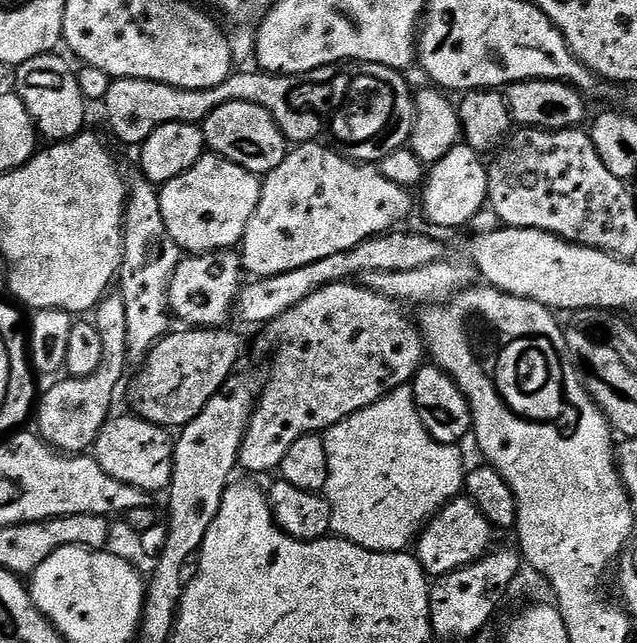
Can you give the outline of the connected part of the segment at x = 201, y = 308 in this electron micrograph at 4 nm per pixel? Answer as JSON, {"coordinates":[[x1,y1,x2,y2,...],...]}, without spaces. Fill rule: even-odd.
{"coordinates":[[235,251,202,252,181,259,168,287,168,307,175,319,198,328,219,328,229,323,242,287,242,261]]}

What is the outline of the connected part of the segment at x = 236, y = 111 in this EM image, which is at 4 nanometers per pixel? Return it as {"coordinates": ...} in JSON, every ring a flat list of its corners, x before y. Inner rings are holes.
{"coordinates":[[230,102,229,104,218,106,218,110,214,110,214,114,210,114,204,119,202,127,204,129,204,143,215,155,224,156,230,162,234,162,251,172,257,174,273,172,285,158,286,141,283,134,280,133,279,126,277,126,274,118,266,109,257,104]]}

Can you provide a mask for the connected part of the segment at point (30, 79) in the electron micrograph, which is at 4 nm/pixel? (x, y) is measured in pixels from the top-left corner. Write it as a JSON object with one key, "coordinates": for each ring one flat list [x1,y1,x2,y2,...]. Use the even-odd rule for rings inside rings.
{"coordinates":[[55,51,30,58,15,69,14,91,26,106,32,123,41,137,48,142,67,142,85,131,84,107,86,101,78,86,77,69,71,68]]}

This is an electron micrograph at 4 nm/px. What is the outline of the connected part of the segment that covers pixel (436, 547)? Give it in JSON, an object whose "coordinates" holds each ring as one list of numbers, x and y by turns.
{"coordinates":[[457,498,425,524,414,545,414,555,429,577,445,576,489,555,494,548,492,535,492,523,485,518,482,510,478,510,476,503,467,498]]}

